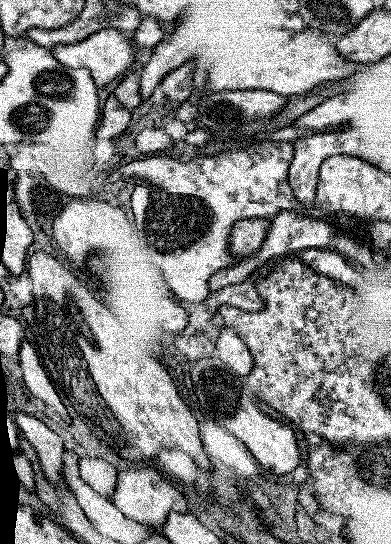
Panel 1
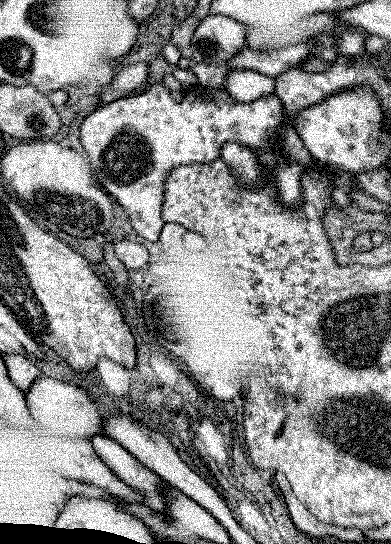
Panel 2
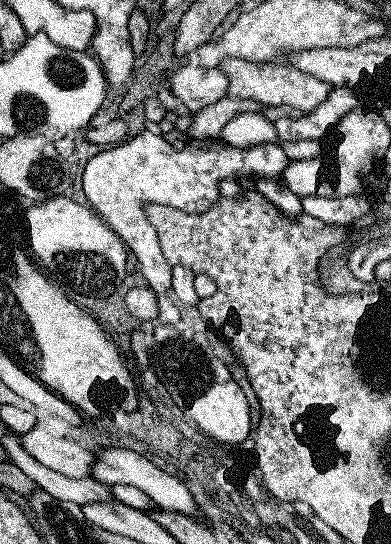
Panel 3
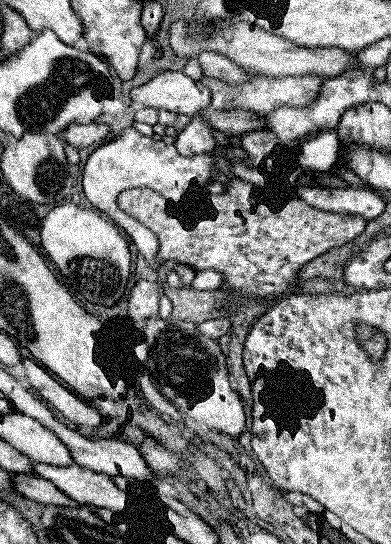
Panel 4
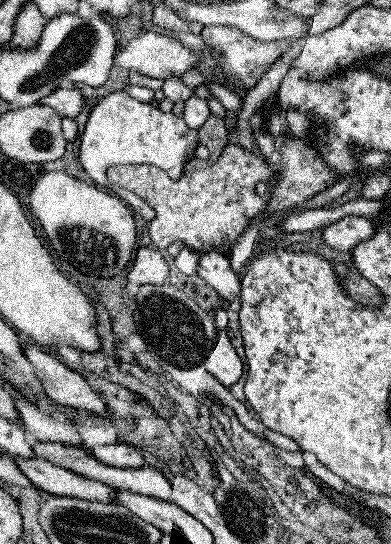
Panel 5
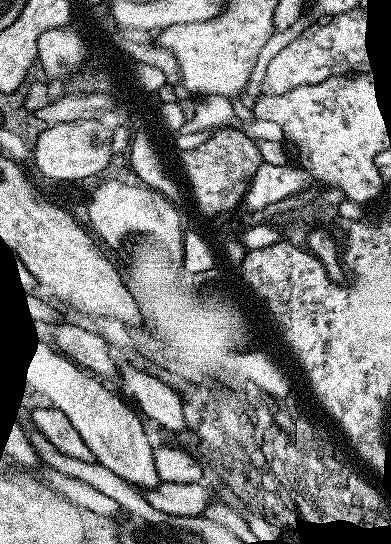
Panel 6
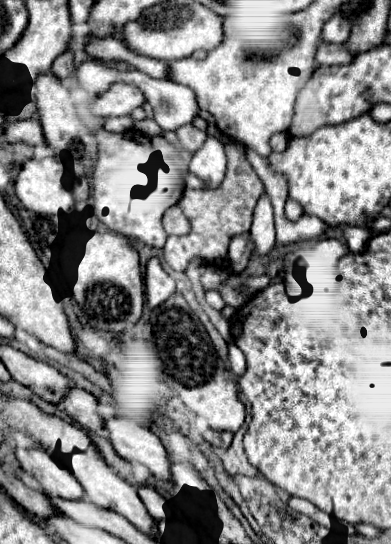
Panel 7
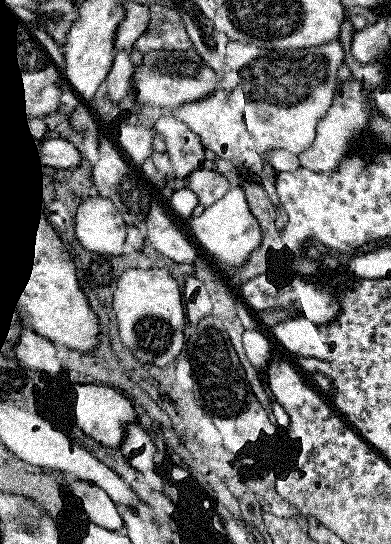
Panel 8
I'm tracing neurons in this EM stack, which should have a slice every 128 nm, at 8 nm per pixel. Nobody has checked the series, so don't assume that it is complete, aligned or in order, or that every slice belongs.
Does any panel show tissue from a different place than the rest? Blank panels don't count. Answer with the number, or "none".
none

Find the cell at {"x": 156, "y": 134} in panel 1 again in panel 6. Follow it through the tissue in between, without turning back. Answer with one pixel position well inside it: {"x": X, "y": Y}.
{"x": 71, "y": 109}

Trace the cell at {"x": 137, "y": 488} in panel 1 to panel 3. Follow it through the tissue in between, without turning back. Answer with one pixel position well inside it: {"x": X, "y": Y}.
{"x": 67, "y": 457}

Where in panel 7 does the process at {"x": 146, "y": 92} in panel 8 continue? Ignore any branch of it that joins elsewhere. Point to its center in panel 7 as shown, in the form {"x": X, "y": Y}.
{"x": 175, "y": 29}

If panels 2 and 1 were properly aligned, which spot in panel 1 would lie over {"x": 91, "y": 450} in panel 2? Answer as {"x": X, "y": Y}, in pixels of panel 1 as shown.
{"x": 160, "y": 524}

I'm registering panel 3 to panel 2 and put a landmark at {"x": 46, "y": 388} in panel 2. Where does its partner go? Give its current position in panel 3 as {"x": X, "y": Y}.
{"x": 61, "y": 449}

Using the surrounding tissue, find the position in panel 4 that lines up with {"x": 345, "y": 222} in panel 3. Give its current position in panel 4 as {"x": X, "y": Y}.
{"x": 352, "y": 220}

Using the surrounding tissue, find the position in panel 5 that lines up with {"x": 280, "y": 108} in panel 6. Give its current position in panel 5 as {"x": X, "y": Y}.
{"x": 307, "y": 94}

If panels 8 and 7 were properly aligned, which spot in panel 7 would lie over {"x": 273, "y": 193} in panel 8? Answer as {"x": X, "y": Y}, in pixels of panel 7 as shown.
{"x": 265, "y": 182}

